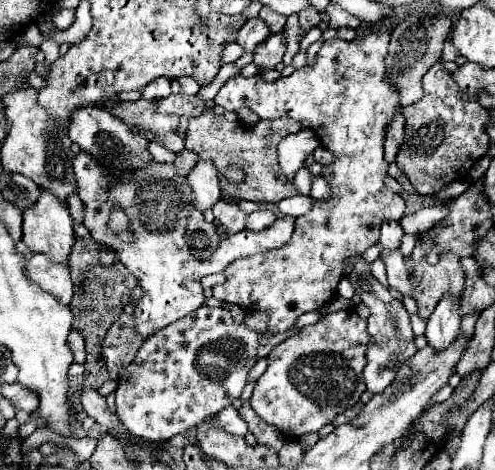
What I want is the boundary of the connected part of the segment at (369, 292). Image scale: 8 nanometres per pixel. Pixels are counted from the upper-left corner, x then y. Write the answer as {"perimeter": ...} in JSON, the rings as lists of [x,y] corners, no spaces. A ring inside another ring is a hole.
{"perimeter":[[[349,256],[345,260],[345,278],[353,284],[355,292],[359,294],[361,302],[365,306],[369,306],[371,310],[371,316],[367,320],[367,332],[371,334],[373,338],[373,344],[371,348],[367,348],[367,366],[365,366],[365,384],[367,384],[367,390],[371,394],[377,394],[377,392],[383,392],[385,386],[389,386],[393,380],[395,380],[395,372],[397,368],[407,360],[411,358],[417,348],[413,346],[413,330],[411,330],[411,324],[409,324],[409,314],[407,310],[403,308],[403,304],[399,300],[395,300],[391,294],[389,294],[389,288],[383,286],[369,270],[369,264],[363,260],[363,256]]]}

